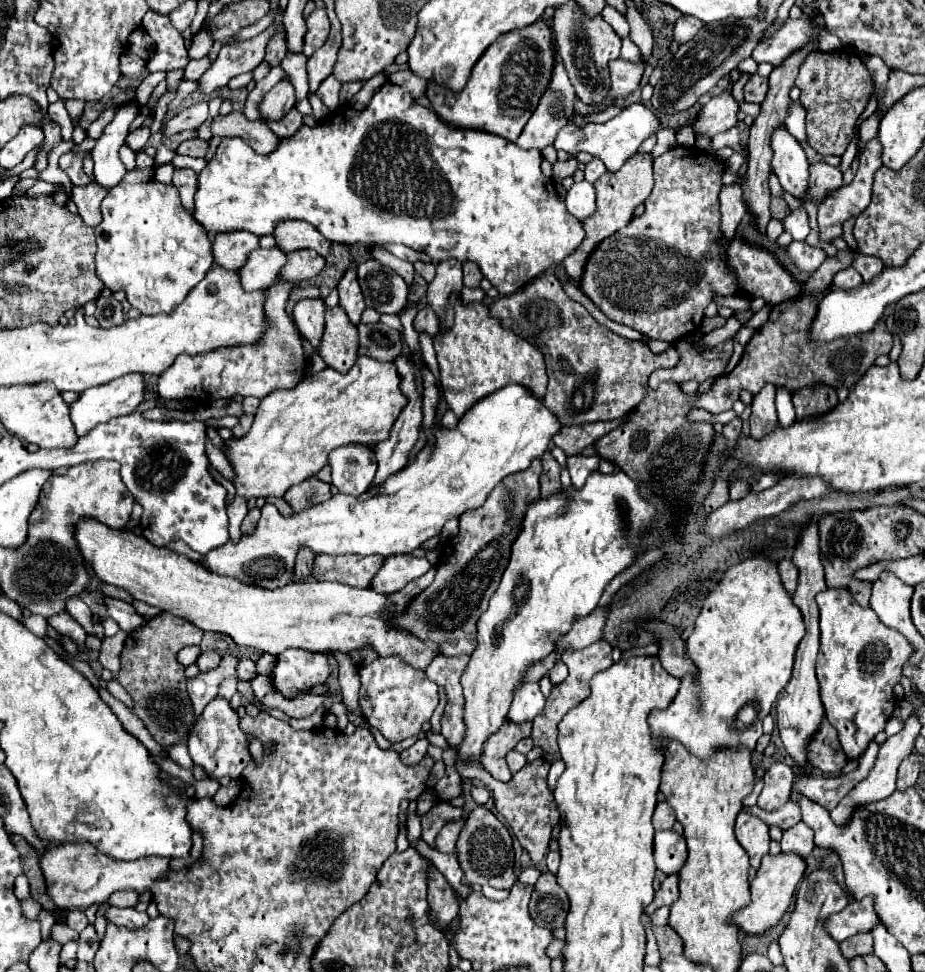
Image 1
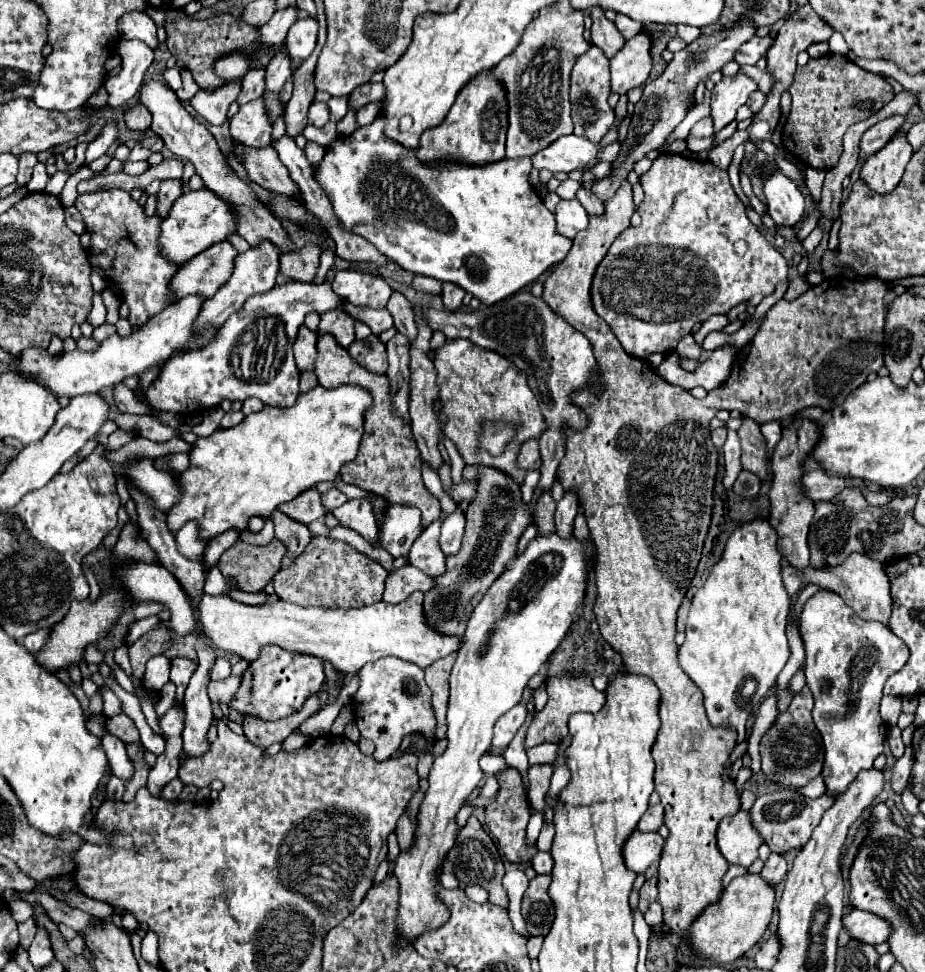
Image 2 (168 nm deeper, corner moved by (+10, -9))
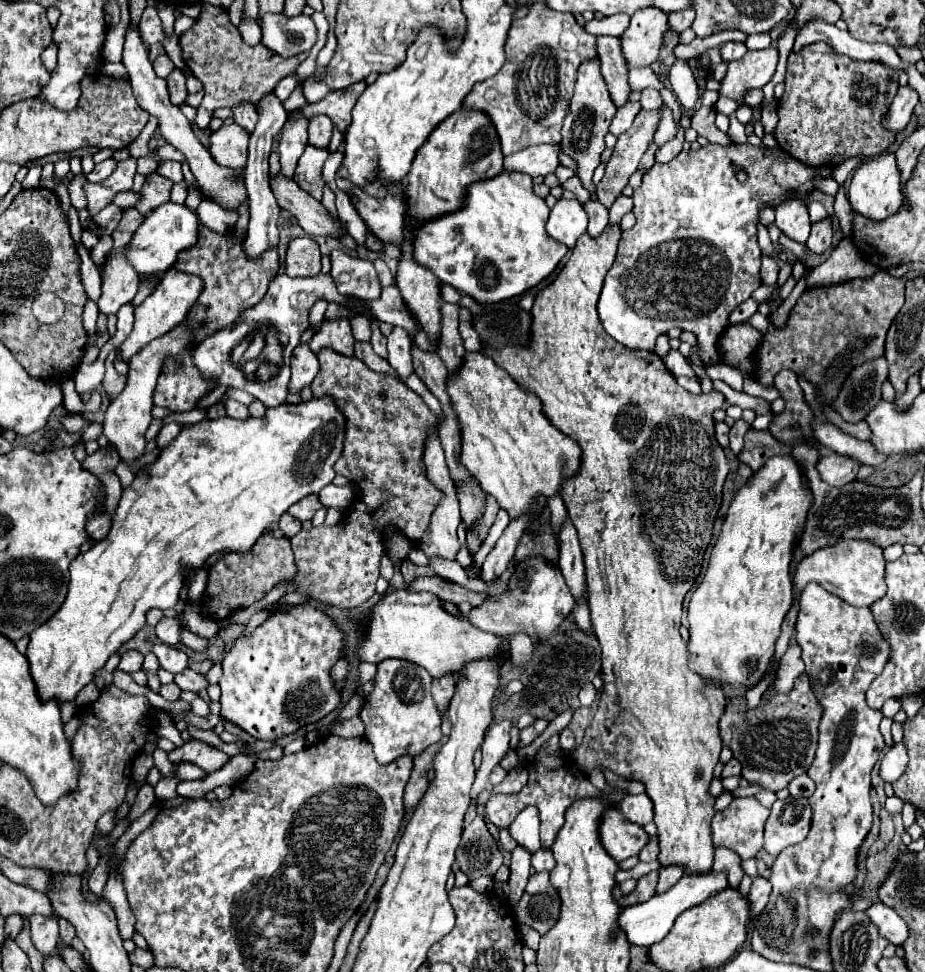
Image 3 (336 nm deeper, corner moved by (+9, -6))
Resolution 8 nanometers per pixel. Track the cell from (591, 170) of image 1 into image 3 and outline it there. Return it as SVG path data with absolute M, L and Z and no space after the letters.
M589 200L589 202L585 202L585 212L589 214L589 228L587 228L587 234L589 234L591 238L601 236L601 232L607 228L609 210L607 210L605 206L601 206L601 202Z

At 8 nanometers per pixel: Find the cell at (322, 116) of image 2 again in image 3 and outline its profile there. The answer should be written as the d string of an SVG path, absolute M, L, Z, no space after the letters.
M315 116L309 122L309 144L315 148L327 148L331 142L333 124L327 116Z

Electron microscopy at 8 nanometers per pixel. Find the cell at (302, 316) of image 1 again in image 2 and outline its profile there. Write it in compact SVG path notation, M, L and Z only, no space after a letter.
M300 327L296 343L294 343L294 357L300 371L312 371L316 361L316 333Z

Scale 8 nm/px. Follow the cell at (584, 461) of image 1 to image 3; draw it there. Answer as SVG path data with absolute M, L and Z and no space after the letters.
M563 522L561 526L561 544L559 544L559 568L565 578L565 584L569 586L575 602L587 598L587 584L585 584L585 566L583 566L583 554L577 542L577 530L571 526L571 522Z

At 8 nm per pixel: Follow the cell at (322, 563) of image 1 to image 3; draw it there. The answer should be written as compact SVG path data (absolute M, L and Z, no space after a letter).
M323 350L323 354L317 358L321 370L311 382L313 396L331 396L337 410L341 410L345 416L345 442L341 458L335 462L335 472L345 476L361 496L351 502L353 504L346 512L345 524L343 516L337 526L301 530L291 538L291 548L297 564L297 576L291 582L297 584L297 592L309 594L315 602L333 604L339 608L357 608L375 594L375 582L380 577L381 556L387 552L383 542L385 528L395 526L407 540L419 542L429 526L431 512L437 508L443 496L443 492L427 480L423 464L425 442L439 428L439 420L437 414L427 408L423 398L415 394L407 384L387 374L369 370L355 356L345 358L343 354Z

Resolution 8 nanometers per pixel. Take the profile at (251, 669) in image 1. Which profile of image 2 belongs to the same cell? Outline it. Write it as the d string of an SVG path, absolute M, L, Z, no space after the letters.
M218 659L216 663L214 663L214 667L212 667L212 679L226 679L228 675L230 675L230 663L226 661L226 659Z

